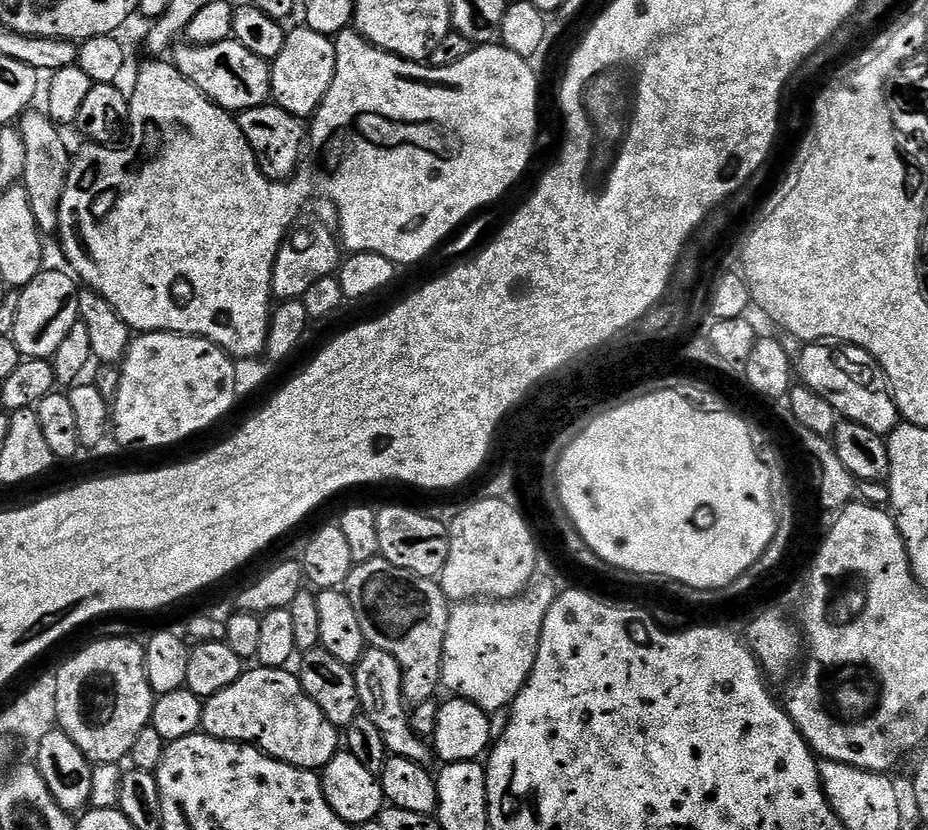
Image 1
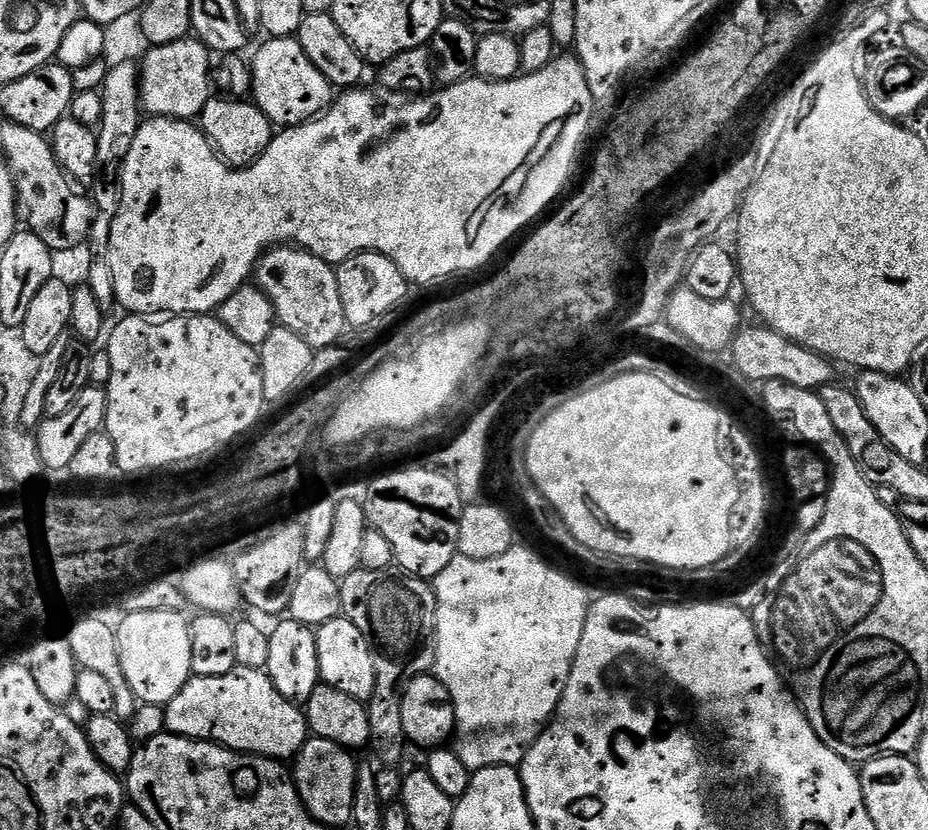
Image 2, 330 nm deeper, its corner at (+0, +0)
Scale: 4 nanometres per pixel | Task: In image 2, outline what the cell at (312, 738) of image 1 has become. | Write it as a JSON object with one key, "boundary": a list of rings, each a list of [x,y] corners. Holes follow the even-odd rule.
{"boundary":[[[237,668],[230,674],[222,674],[218,678],[193,676],[178,690],[178,694],[166,705],[165,729],[173,736],[185,736],[187,740],[212,742],[253,756],[266,756],[270,760],[281,762],[295,757],[300,747],[310,738],[308,718],[305,709],[295,700],[288,700],[274,686],[267,671],[259,668]]]}

